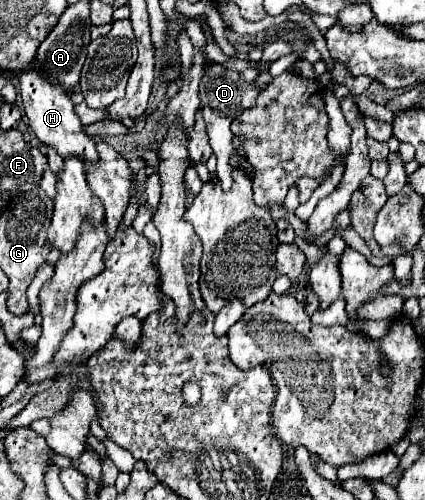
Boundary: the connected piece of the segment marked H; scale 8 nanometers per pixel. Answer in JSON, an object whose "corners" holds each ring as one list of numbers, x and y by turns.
{"corners":[[24,70,20,72,18,78,18,92,22,96,22,106,24,106,24,114,28,116,28,124,42,144,56,148,62,158,70,158,70,156,84,158,86,166,98,162,94,140,84,132,84,126,74,112,74,104,66,88,44,80,36,70]]}

